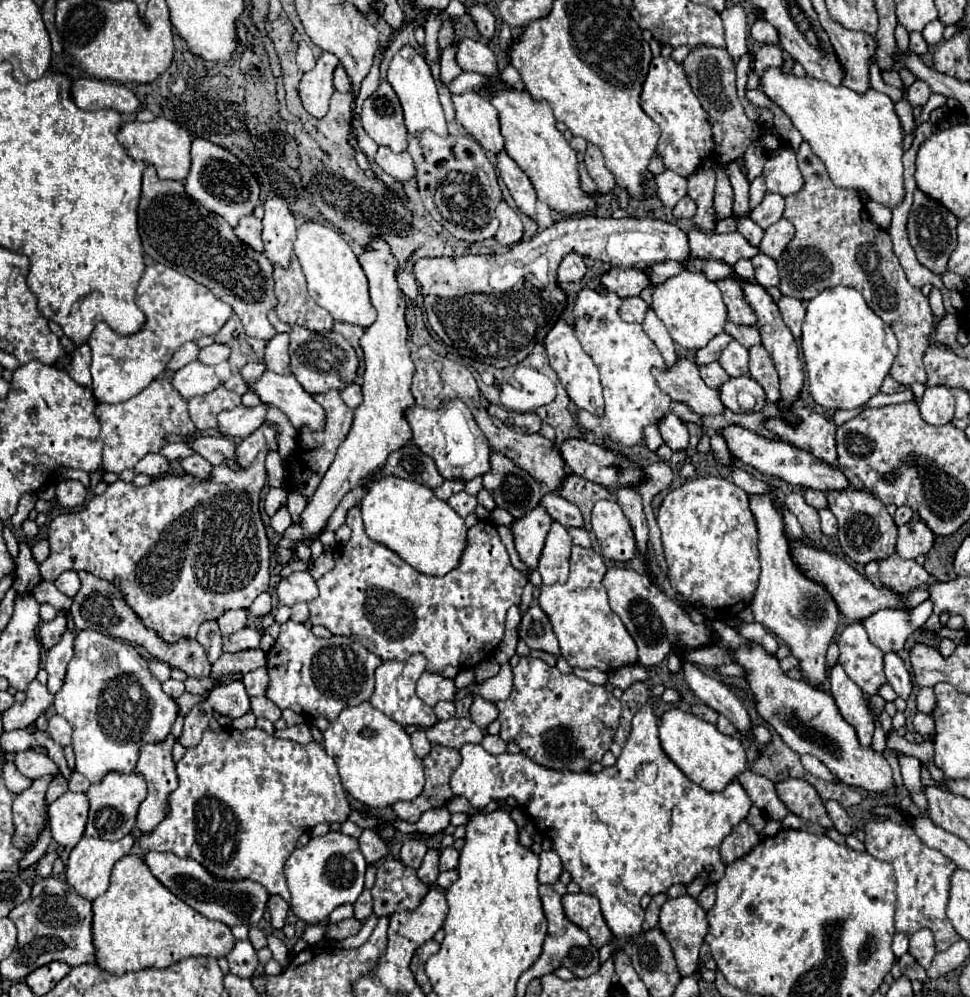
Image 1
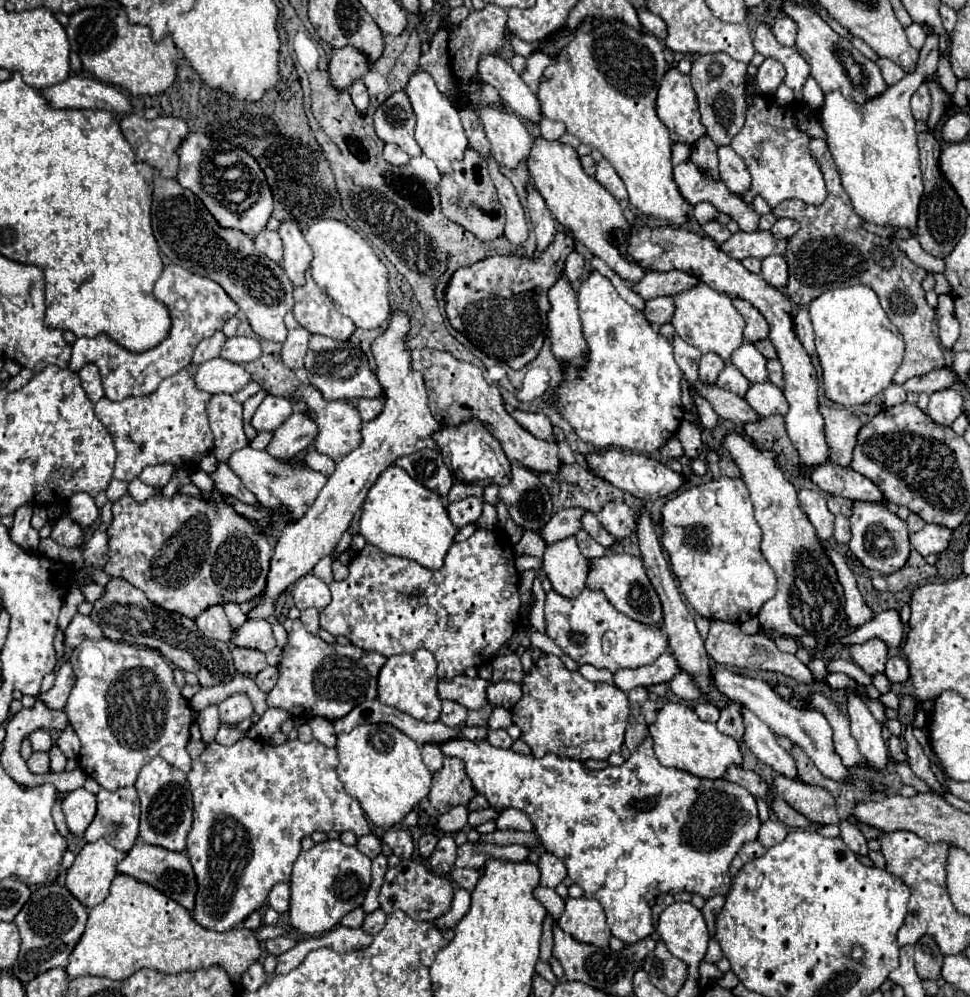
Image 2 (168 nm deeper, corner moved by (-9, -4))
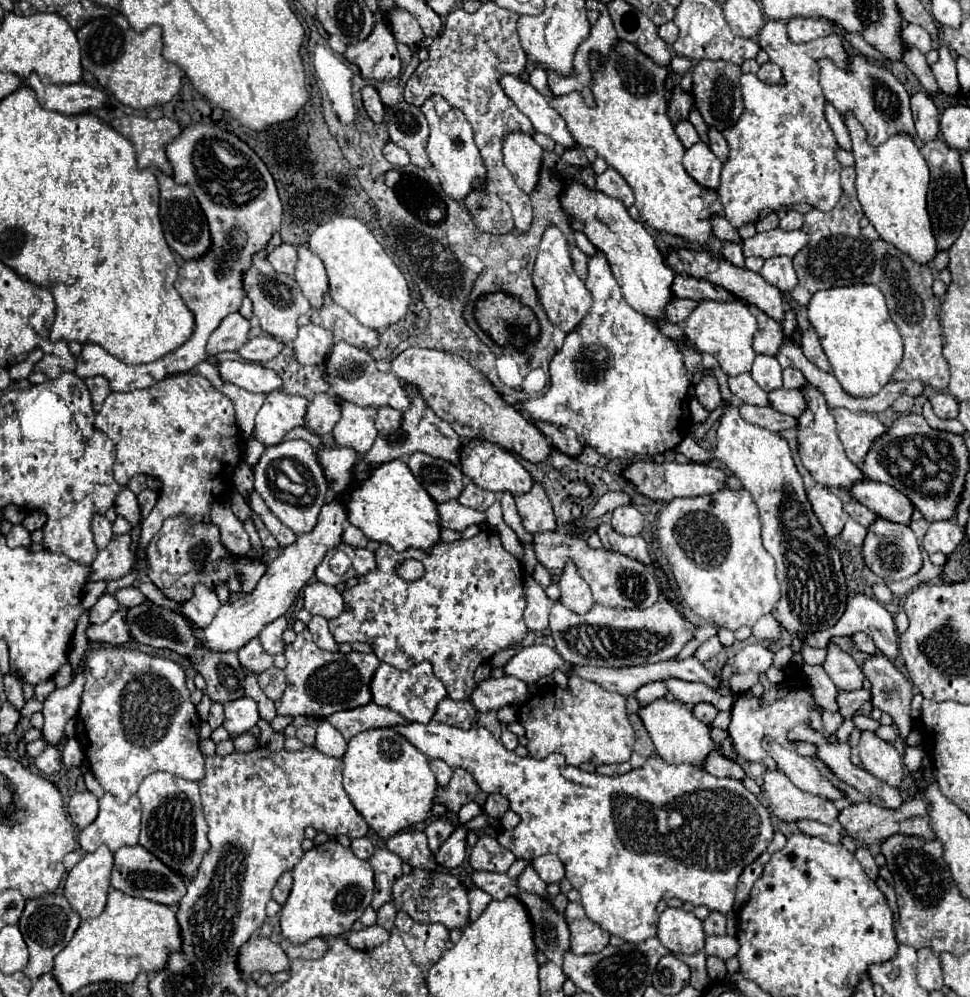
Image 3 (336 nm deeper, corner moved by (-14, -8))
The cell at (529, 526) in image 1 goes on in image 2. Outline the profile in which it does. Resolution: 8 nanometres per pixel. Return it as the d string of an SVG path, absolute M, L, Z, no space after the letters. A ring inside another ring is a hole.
M567 508L567 510L553 514L553 518L541 530L541 538L547 544L553 544L553 542L565 540L569 536L575 536L583 528L581 526L583 514L585 514L585 510L581 510L581 508Z

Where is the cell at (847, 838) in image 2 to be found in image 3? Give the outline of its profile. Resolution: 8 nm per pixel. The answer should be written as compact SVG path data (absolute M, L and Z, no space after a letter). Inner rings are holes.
M858 848L858 850L856 850L856 858L858 858L858 862L862 864L862 868L866 870L866 874L868 874L872 880L876 880L876 876L878 876L878 864L876 864L874 856L872 856L866 848Z

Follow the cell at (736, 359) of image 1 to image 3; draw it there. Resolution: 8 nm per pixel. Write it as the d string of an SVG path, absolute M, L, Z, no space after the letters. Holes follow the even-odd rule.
M758 354L750 374L756 380L756 384L766 392L772 392L772 390L782 386L782 368L774 356Z

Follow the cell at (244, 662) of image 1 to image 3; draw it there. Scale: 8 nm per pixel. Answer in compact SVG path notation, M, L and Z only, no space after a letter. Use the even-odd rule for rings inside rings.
M254 638L246 646L242 646L238 650L238 658L240 658L240 664L254 674L260 674L272 666L272 656L268 652L264 652L258 638Z

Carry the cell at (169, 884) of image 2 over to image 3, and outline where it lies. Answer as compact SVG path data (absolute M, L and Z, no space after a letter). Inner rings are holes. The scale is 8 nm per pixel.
M124 846L118 852L114 852L114 870L112 870L112 886L116 890L122 890L130 896L140 896L152 902L160 902L172 908L178 908L178 902L186 894L188 878L182 878L182 874L170 870L164 862L158 862L144 846Z

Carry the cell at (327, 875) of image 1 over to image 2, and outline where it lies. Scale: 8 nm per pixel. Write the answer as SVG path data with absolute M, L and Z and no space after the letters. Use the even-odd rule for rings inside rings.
M325 840L311 850L301 852L291 874L291 906L289 924L307 934L321 936L335 926L351 910L363 904L365 892L371 882L371 860L355 846L345 846L339 840Z

